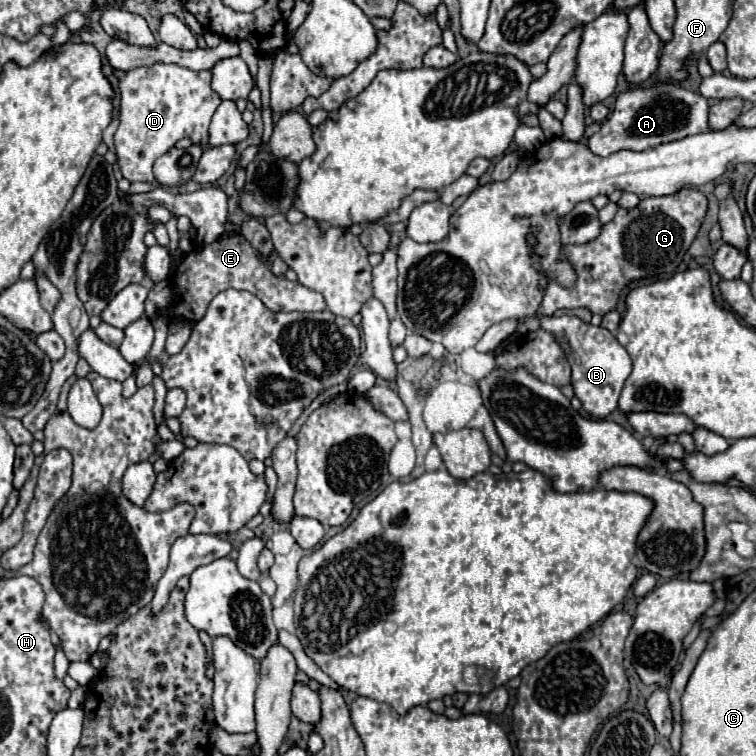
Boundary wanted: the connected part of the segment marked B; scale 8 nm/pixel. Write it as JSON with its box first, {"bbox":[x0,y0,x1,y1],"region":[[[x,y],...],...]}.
{"bbox":[540,315,632,417],"region":[[[540,315],[540,325],[546,331],[552,331],[568,353],[572,367],[572,387],[576,397],[582,401],[584,409],[594,417],[608,417],[618,407],[618,397],[626,377],[632,371],[632,359],[628,351],[616,341],[616,337],[604,329],[594,327],[592,323],[584,323],[578,317],[562,315],[562,317],[546,317]]]}

